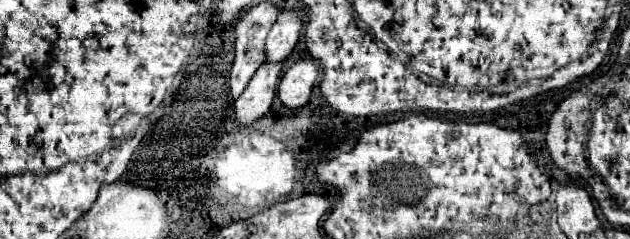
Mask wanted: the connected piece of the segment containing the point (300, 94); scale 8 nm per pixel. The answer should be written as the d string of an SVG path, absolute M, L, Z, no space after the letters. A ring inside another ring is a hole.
M311 59L295 61L285 71L285 75L277 87L279 101L289 109L297 109L297 107L307 105L317 77L319 77L319 67L315 61L311 61Z

